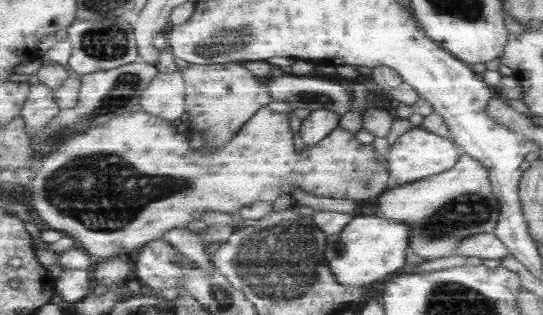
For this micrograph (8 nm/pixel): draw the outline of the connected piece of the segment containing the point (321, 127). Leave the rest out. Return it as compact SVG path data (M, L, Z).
M316 110L313 115L303 121L301 137L306 147L316 146L324 141L340 126L340 116L333 110Z

